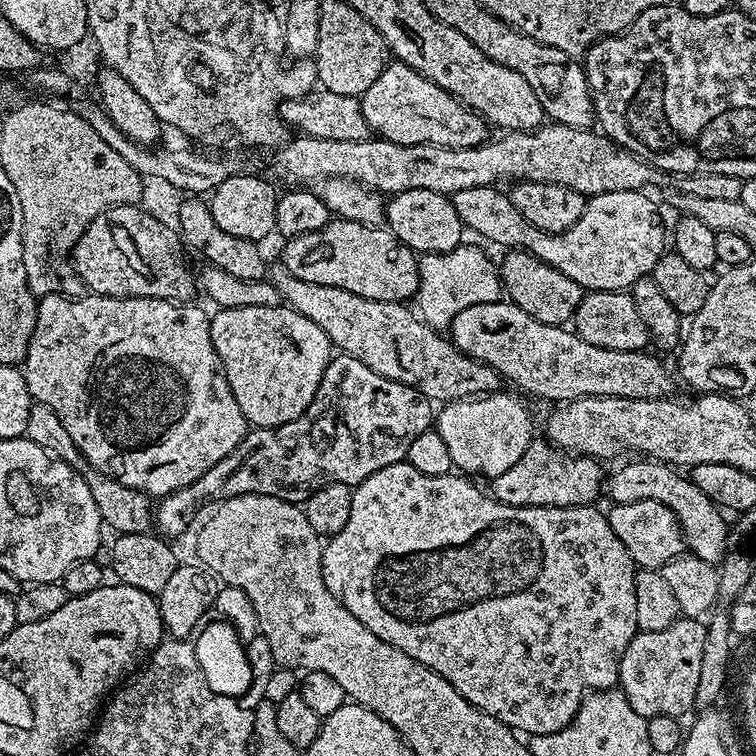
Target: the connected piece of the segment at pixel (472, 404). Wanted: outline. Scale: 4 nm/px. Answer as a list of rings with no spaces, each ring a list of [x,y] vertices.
[[[506,392],[491,393],[471,400],[451,401],[443,408],[445,409],[441,413],[439,411],[436,416],[436,430],[449,447],[453,467],[470,476],[480,474],[491,480],[498,474],[504,474],[518,462],[525,453],[526,446],[531,444],[534,438],[532,418],[527,408]]]

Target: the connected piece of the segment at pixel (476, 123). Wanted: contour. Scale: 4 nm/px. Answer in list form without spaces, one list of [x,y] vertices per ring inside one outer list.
[[[390,62],[378,79],[360,97],[362,118],[379,139],[402,146],[441,144],[447,148],[477,148],[489,139],[489,125],[483,116],[464,107],[449,92],[410,66]]]

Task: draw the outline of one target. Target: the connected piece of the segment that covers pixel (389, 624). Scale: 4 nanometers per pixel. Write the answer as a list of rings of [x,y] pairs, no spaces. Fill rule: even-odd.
[[[406,462],[382,466],[382,470],[370,474],[370,478],[366,478],[363,482],[352,488],[350,518],[346,521],[346,526],[342,526],[342,530],[338,530],[338,534],[327,537],[326,543],[323,545],[322,578],[326,587],[334,594],[334,598],[338,598],[338,602],[342,602],[342,606],[346,606],[346,610],[350,610],[350,614],[354,614],[354,618],[358,618],[358,622],[362,622],[366,626],[366,630],[370,630],[370,634],[378,634],[378,638],[382,638],[382,642],[390,642],[390,646],[402,650],[402,654],[410,654],[410,658],[414,658],[414,662],[422,662],[422,666],[426,666],[430,670],[434,670],[434,674],[446,678],[446,682],[450,682],[450,686],[454,686],[454,690],[458,690],[458,694],[462,694],[462,698],[466,698],[466,702],[478,706],[478,710],[490,714],[494,718],[498,718],[517,733],[525,734],[524,732],[528,732],[527,735],[529,737],[554,734],[558,730],[565,728],[580,713],[580,706],[584,703],[587,693],[597,690],[612,690],[619,685],[622,656],[626,654],[626,646],[630,646],[630,642],[635,638],[638,631],[638,602],[634,598],[634,582],[636,581],[638,569],[630,558],[626,546],[622,546],[622,542],[618,542],[614,530],[610,530],[610,522],[607,515],[603,511],[599,512],[596,506],[515,508],[509,504],[498,502],[495,496],[489,494],[485,489],[484,493],[478,485],[471,484],[471,482],[473,481],[464,474],[427,476],[426,474],[421,474],[419,470],[414,470],[414,466],[410,466]]]

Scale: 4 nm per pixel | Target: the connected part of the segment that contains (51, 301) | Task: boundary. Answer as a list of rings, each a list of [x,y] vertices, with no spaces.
[[[42,296],[36,305],[34,334],[30,334],[28,349],[22,361],[26,386],[33,401],[50,406],[50,410],[58,414],[58,422],[66,426],[74,446],[88,460],[88,465],[99,470],[104,476],[109,476],[111,480],[117,480],[122,486],[130,486],[150,498],[163,498],[190,486],[192,482],[197,482],[198,478],[202,478],[202,474],[206,474],[206,470],[218,466],[222,458],[229,456],[250,431],[248,420],[238,406],[238,398],[234,398],[230,382],[226,382],[218,350],[214,350],[214,342],[210,338],[212,321],[209,313],[204,313],[200,308],[191,308],[192,306],[188,302],[151,300],[145,296]]]

